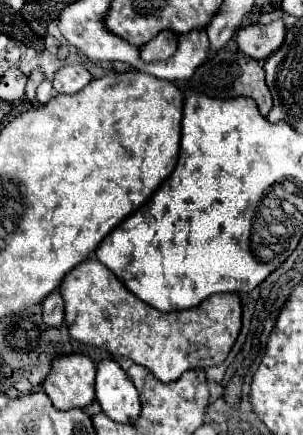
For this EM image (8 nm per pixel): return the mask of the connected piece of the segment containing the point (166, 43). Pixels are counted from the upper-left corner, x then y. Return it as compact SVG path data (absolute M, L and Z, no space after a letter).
M161 31L157 37L153 37L147 45L141 47L141 59L143 61L165 61L169 59L177 49L177 33Z

